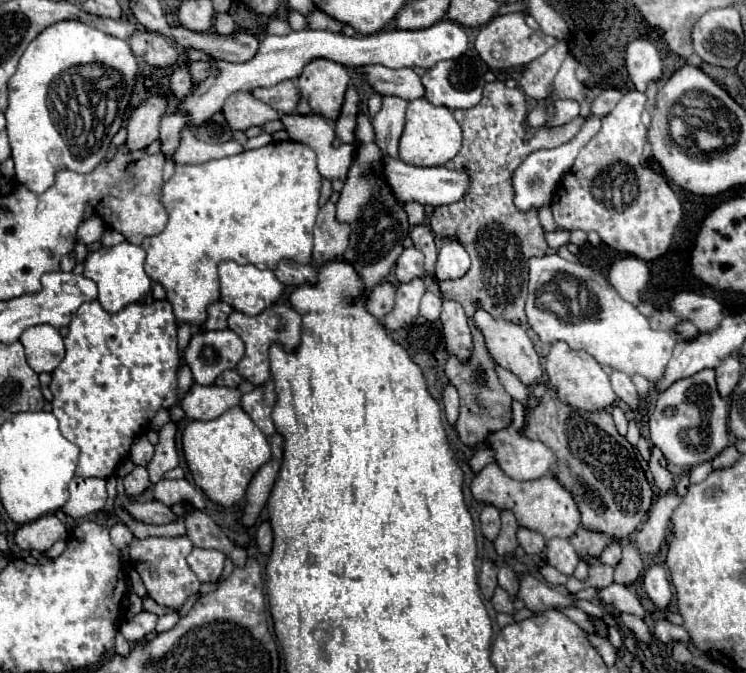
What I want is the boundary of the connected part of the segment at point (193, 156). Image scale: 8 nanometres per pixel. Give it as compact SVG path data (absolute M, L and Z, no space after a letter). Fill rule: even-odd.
M185 127L181 131L181 143L177 151L171 155L173 163L181 165L199 165L211 159L221 159L229 155L241 153L243 147L237 141L227 141L227 143L203 143L193 135L193 127Z

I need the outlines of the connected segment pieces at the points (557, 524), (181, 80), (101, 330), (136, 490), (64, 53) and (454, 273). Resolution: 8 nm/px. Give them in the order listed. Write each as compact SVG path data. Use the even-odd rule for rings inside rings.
M491 463L475 477L471 491L477 501L491 503L497 509L513 511L521 527L533 529L541 533L545 539L553 539L553 537L569 539L581 525L581 513L573 495L569 495L569 491L565 491L565 487L561 487L561 483L557 483L557 479L551 475L535 481L515 481L509 479L501 471L501 467L497 467L497 463Z
M184 65L180 68L176 68L170 78L170 93L171 95L182 99L191 93L193 83L189 75L189 66Z
M89 301L83 303L77 313L73 315L71 323L69 323L69 335L65 337L65 349L67 355L61 361L61 365L51 373L51 383L49 389L53 393L53 415L59 419L59 429L65 435L65 439L69 439L71 443L79 445L81 455L79 455L79 465L77 465L77 477L97 477L97 479L109 479L115 473L115 467L119 465L121 459L125 459L129 455L129 447L131 447L131 439L139 433L145 431L143 425L147 425L161 409L173 409L175 403L179 403L179 395L177 395L177 375L181 369L181 357L179 357L179 347L177 347L177 319L173 315L171 303L169 301L153 301L151 305L147 303L131 303L125 309L121 309L119 313L107 313L99 301Z
M137 465L137 467L123 479L123 485L125 485L127 495L131 495L131 497L143 493L143 491L151 485L151 483L149 483L149 475L147 475L147 469Z
M59 21L41 31L21 55L17 71L7 83L9 105L5 117L11 159L15 161L15 179L33 193L43 193L53 185L53 177L59 169L77 173L93 171L107 155L113 135L123 125L123 113L129 105L135 75L137 59L123 39L111 37L81 21ZM97 65L99 75L91 75L91 69Z
M449 241L441 247L439 259L435 263L435 279L437 281L447 281L447 279L457 279L463 277L469 269L469 255L467 251L457 243Z

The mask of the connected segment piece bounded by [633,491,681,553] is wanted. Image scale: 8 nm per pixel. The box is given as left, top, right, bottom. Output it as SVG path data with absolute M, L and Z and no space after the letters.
M673 491L659 497L651 509L651 515L643 529L633 537L641 553L657 553L661 549L661 543L665 541L669 533L669 523L671 523L671 513L677 509L681 503L681 497L677 497Z

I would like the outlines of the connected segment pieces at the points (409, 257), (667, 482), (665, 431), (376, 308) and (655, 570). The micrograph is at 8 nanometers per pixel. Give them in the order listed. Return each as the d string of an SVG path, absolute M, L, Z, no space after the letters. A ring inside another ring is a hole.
M409 247L401 253L401 257L397 259L397 265L395 265L395 275L401 283L409 283L417 277L423 277L425 269L423 269L423 253L415 247Z
M659 463L657 465L651 465L651 473L653 473L653 479L655 479L655 485L667 493L673 489L673 475L669 473L669 469L663 469Z
M713 369L679 379L667 391L659 393L655 411L649 415L649 439L663 451L669 463L679 467L695 467L711 461L729 445L727 405L717 393Z
M381 281L379 285L375 285L367 297L367 309L373 317L383 319L395 303L395 285L389 281Z
M653 565L645 571L645 577L643 577L643 587L649 595L649 599L659 607L659 609L665 609L671 601L671 587L669 587L669 581L667 581L667 573L661 565Z

